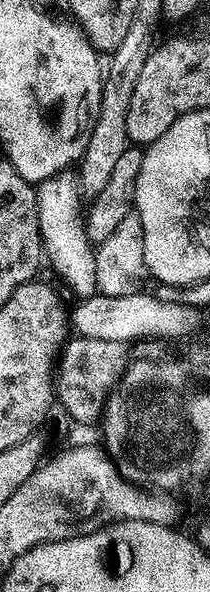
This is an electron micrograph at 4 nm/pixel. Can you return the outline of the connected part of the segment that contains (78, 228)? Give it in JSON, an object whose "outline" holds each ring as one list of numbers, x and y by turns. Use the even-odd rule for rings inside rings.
{"outline":[[60,176,54,179,50,179,46,183,40,183,38,185,37,191,36,191,36,198,38,200,38,226,39,226,39,237,40,237,40,243,41,243,41,248,44,254,44,257,47,258,52,266,52,268,55,270,56,274,63,278,64,282,71,288,72,292,77,295,78,299,85,299,85,298,90,298,98,293,98,290,96,288,96,260,95,260,95,253,94,249,91,247,91,242,90,239,87,237,86,229,85,229,85,224,84,221,82,220,81,217,81,212,79,216,79,210,81,208,81,195,78,190,78,187,76,186,76,183,71,179,67,179,67,176]]}

